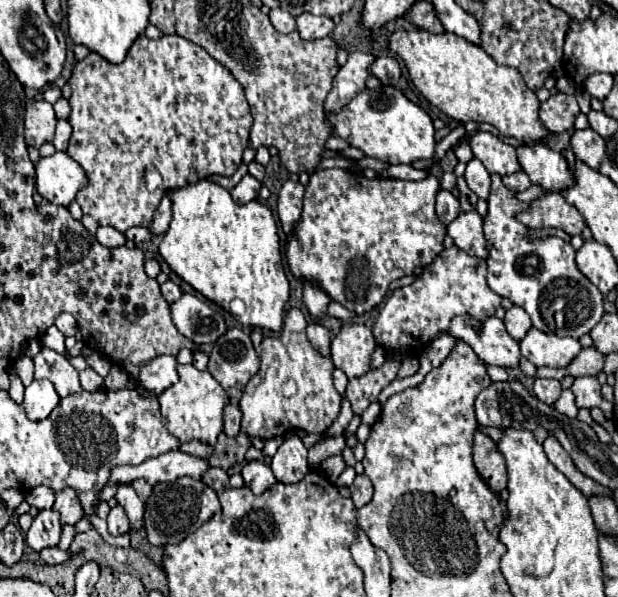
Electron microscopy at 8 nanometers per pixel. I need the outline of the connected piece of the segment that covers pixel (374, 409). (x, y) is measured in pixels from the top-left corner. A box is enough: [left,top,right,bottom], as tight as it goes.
[362,402,381,426]

